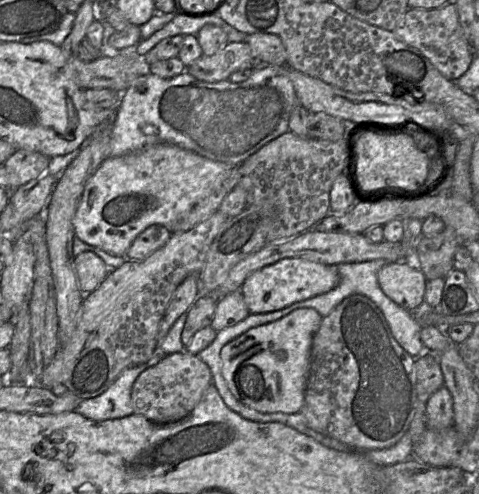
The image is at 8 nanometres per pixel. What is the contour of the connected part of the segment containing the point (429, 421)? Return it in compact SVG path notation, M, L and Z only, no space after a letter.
M445 386L438 389L429 397L425 411L427 428L444 430L453 426L453 399Z

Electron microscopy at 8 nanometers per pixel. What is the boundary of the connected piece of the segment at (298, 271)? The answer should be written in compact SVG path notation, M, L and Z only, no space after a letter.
M284 258L251 273L240 291L251 313L268 313L283 309L296 302L324 294L339 283L336 265L327 265L308 259Z

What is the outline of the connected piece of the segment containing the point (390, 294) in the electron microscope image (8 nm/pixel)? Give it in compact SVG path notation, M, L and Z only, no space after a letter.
M412 261L385 264L377 280L385 295L403 309L415 311L424 302L428 280Z

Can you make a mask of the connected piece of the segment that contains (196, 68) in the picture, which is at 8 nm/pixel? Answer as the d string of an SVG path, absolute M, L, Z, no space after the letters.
M228 42L223 48L211 56L202 55L189 66L186 72L195 78L208 83L227 80L230 75L241 69L257 69L262 65L260 59L254 54L246 42Z

